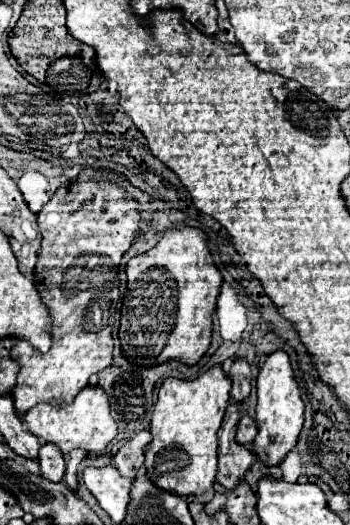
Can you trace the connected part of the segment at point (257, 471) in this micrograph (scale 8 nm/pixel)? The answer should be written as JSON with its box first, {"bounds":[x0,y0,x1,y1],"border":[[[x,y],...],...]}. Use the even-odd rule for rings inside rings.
{"bounds":[246,464,282,486],"border":[[[252,464],[252,468],[250,468],[250,472],[246,472],[246,482],[250,484],[250,486],[256,486],[258,484],[258,480],[262,480],[262,478],[274,478],[274,480],[280,480],[280,476],[282,476],[282,470],[280,468],[266,468],[264,464]]]}

